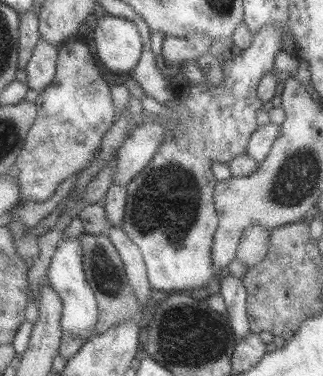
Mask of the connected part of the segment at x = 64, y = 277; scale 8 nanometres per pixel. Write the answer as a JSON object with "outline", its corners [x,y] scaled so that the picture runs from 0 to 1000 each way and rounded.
{"outline":[[[245,628],[195,636],[149,726],[155,755],[198,795],[198,846],[192,854],[201,886],[223,894],[269,899],[291,896],[291,875],[300,872],[313,838],[310,801],[297,787],[291,761],[282,758],[260,697],[257,646]]]}

